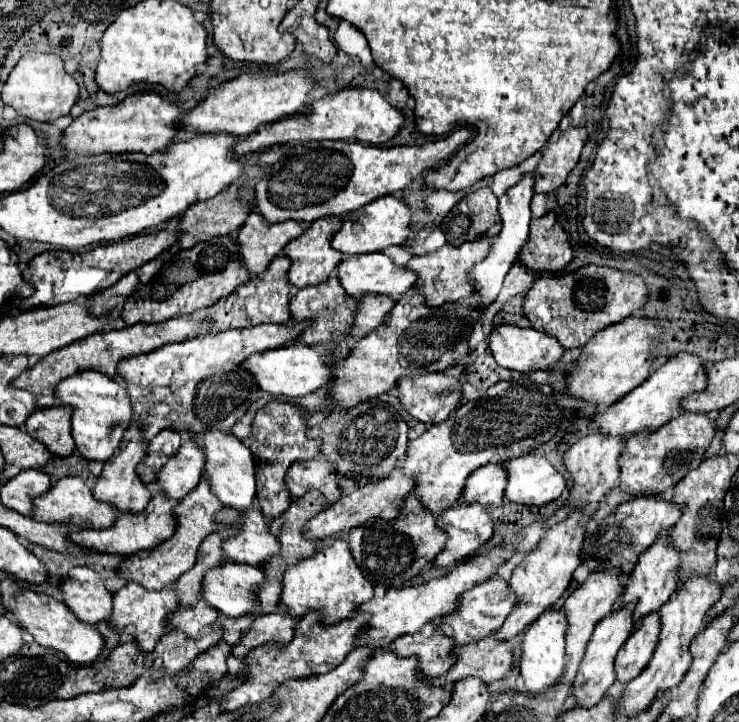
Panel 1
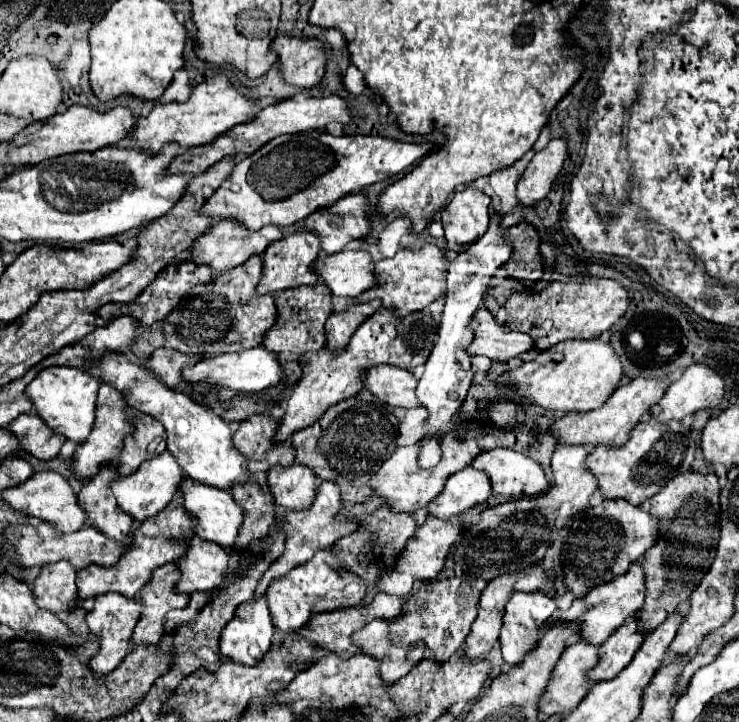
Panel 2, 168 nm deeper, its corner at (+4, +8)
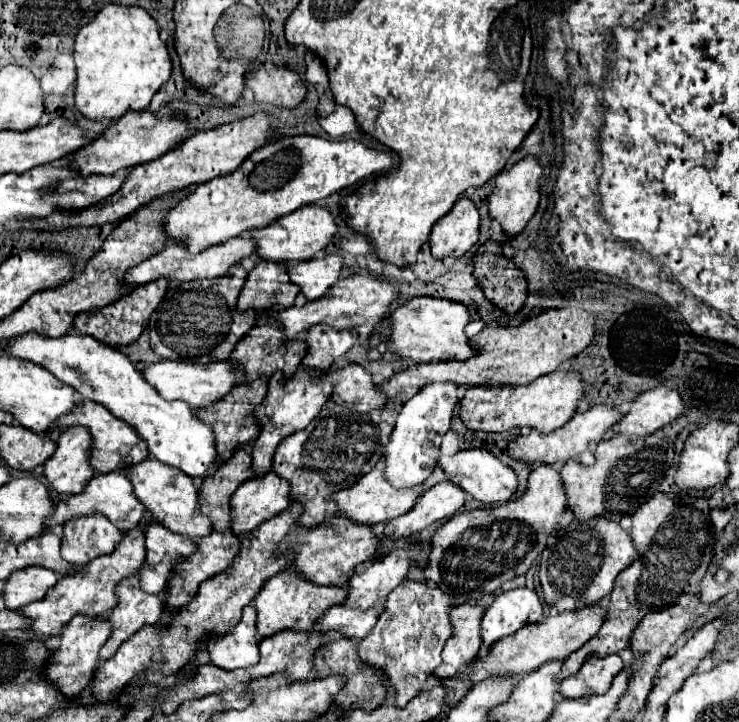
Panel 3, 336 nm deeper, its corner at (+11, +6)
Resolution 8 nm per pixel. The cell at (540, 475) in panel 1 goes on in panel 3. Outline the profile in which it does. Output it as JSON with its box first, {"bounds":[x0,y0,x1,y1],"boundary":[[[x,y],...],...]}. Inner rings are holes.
{"bounds":[438,448,518,504],"boundary":[[[470,448],[470,450],[462,450],[462,452],[454,454],[454,456],[440,456],[438,464],[444,468],[446,476],[454,484],[458,484],[470,496],[474,496],[476,500],[480,500],[484,504],[508,502],[518,490],[516,472],[510,466],[506,466],[496,454],[492,454],[490,450],[484,450],[484,448]]]}

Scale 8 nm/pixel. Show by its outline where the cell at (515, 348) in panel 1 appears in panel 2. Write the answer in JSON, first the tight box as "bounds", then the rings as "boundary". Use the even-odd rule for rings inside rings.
{"bounds":[467,308,533,362],"boundary":[[[481,308],[479,314],[475,314],[475,322],[471,324],[471,330],[475,330],[475,340],[467,348],[471,356],[481,354],[495,362],[507,362],[533,348],[533,342],[527,334],[507,330],[485,308]]]}

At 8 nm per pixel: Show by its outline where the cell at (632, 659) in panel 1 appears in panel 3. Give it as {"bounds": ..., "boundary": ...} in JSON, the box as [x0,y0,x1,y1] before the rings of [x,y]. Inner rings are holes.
{"bounds":[560,654,624,698],"boundary":[[[618,654],[612,656],[588,656],[582,664],[582,668],[564,678],[560,684],[560,692],[568,698],[576,698],[576,696],[586,696],[588,692],[606,692],[612,684],[612,678],[624,668],[624,662]]]}

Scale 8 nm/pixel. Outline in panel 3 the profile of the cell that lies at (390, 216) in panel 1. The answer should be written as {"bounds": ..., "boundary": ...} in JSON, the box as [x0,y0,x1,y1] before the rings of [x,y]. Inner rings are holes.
{"bounds":[250,204,338,262],"boundary":[[[308,204],[292,212],[292,216],[282,216],[280,220],[276,220],[276,224],[270,224],[268,228],[262,228],[262,230],[252,230],[250,234],[256,240],[256,244],[260,244],[258,248],[260,258],[266,258],[272,262],[284,262],[284,260],[300,262],[300,260],[310,260],[316,252],[324,250],[330,244],[330,240],[336,236],[336,232],[338,232],[338,226],[330,210],[324,206]]]}

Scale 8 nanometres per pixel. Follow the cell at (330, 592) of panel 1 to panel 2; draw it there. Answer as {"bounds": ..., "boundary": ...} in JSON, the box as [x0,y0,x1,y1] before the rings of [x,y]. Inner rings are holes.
{"bounds":[267,556,367,632],"boundary":[[[317,556],[311,558],[311,562],[305,562],[303,566],[293,568],[283,578],[273,580],[267,588],[267,604],[273,618],[273,626],[281,632],[295,632],[303,628],[311,616],[319,612],[333,612],[349,606],[359,606],[363,596],[367,592],[365,582],[343,570],[329,564],[317,564]]]}

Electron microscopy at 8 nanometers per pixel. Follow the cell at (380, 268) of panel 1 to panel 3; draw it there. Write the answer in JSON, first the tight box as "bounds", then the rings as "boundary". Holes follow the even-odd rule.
{"bounds":[288,254,342,300],"boundary":[[[330,254],[322,260],[312,258],[304,262],[294,262],[288,268],[290,280],[300,286],[302,294],[308,300],[316,300],[328,294],[332,284],[340,280],[342,274],[342,256],[340,254]]]}

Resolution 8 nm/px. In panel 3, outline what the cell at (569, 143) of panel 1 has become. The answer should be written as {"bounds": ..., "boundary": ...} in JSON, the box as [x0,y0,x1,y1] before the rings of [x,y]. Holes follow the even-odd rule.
{"bounds":[488,156,544,236],"boundary":[[[526,156],[520,162],[516,162],[510,170],[500,172],[496,176],[496,188],[488,196],[488,208],[490,216],[502,224],[502,230],[510,236],[518,234],[524,230],[528,220],[534,216],[538,202],[540,202],[540,184],[538,180],[542,178],[544,168],[536,156]]]}

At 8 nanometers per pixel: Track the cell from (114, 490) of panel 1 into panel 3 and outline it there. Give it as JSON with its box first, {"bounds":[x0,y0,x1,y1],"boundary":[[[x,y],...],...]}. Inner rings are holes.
{"bounds":[62,512,122,566],"boundary":[[[100,512],[76,516],[64,524],[62,558],[74,566],[84,566],[90,560],[112,552],[122,536],[122,530]]]}

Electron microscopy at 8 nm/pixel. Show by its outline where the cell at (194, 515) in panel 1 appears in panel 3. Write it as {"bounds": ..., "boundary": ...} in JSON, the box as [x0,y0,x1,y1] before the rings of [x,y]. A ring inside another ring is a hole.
{"bounds":[22,532,146,642],"boundary":[[[130,532],[122,538],[122,542],[114,548],[112,554],[100,556],[86,566],[80,566],[74,576],[64,576],[56,582],[56,588],[48,592],[44,600],[38,600],[36,604],[28,604],[28,608],[22,608],[24,616],[32,620],[32,630],[40,636],[40,640],[46,642],[48,636],[58,634],[68,620],[72,620],[76,614],[86,616],[106,616],[116,606],[116,586],[120,580],[128,578],[130,574],[140,572],[140,568],[146,562],[146,548],[140,548],[140,538],[130,538]]]}

